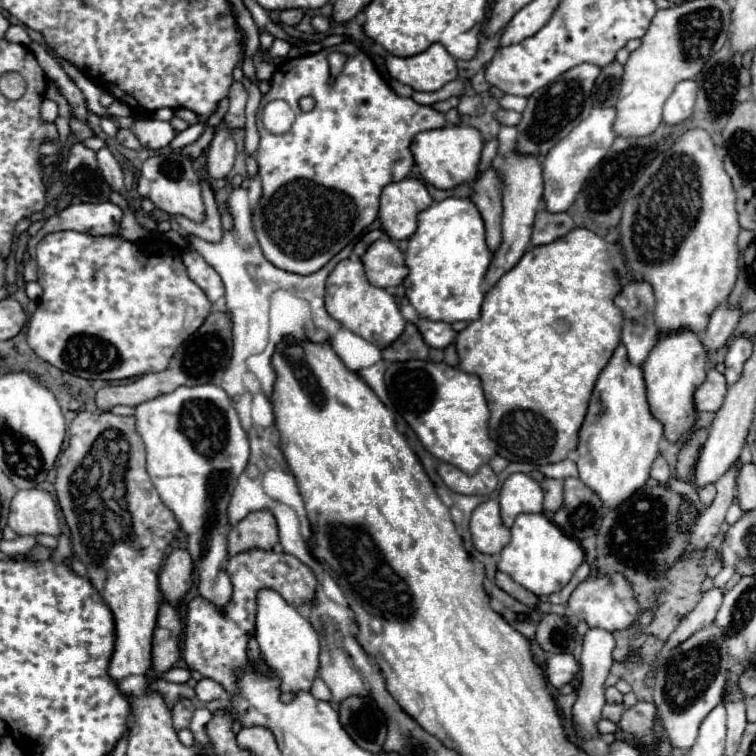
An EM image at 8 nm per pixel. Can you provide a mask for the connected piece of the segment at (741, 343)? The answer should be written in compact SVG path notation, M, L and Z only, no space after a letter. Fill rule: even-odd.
M739 334L729 344L729 350L725 356L725 380L729 386L739 380L745 360L751 356L751 350L753 350L753 340L749 336L743 336L743 334Z

